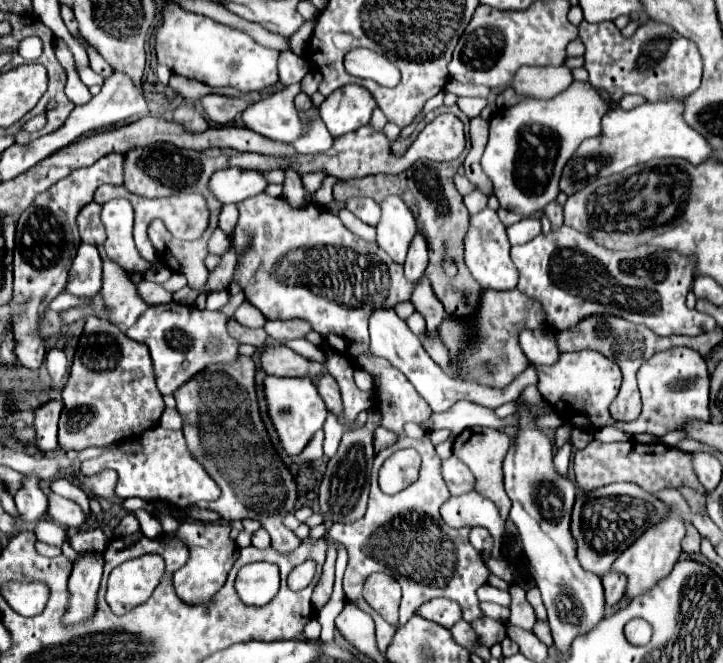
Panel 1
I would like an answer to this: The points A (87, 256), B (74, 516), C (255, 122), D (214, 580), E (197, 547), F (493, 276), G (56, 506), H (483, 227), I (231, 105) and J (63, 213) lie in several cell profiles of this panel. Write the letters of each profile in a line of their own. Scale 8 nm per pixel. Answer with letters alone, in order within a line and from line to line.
A
B G
C
D E
F H
I
J

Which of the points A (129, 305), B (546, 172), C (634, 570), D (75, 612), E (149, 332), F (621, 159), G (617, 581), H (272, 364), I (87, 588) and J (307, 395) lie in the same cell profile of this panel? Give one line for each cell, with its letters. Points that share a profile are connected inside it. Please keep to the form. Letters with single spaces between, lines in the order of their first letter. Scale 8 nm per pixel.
A
B
C
D I
E
F
G
H
J

